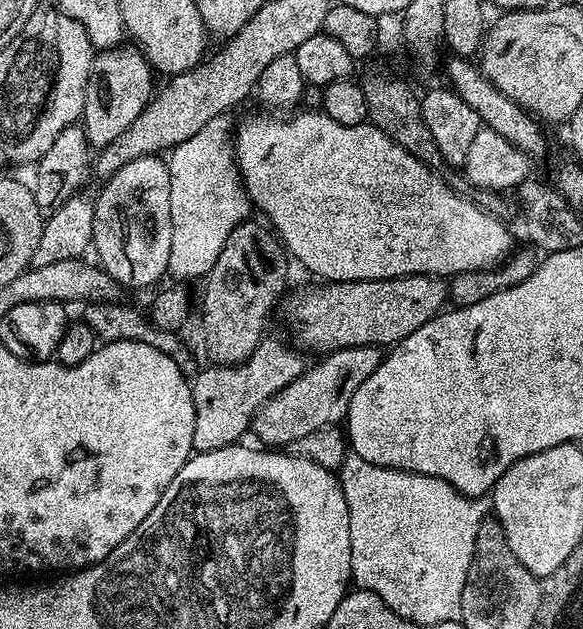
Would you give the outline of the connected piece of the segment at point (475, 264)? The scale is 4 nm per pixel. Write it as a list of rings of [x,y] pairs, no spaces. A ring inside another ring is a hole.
[[[322,111],[293,112],[289,121],[283,121],[283,116],[264,113],[252,113],[241,125],[234,129],[234,144],[236,146],[236,163],[240,166],[240,175],[248,193],[248,200],[265,213],[267,224],[271,226],[277,237],[280,238],[285,250],[293,258],[296,257],[312,273],[317,273],[317,278],[328,283],[341,281],[377,281],[378,279],[394,279],[415,273],[426,273],[445,279],[457,273],[478,271],[479,269],[493,268],[505,260],[513,252],[512,233],[492,213],[479,209],[472,201],[467,201],[460,193],[455,193],[438,174],[425,162],[419,161],[410,155],[398,143],[394,143],[376,125],[365,123],[346,127],[342,123],[334,123]]]

